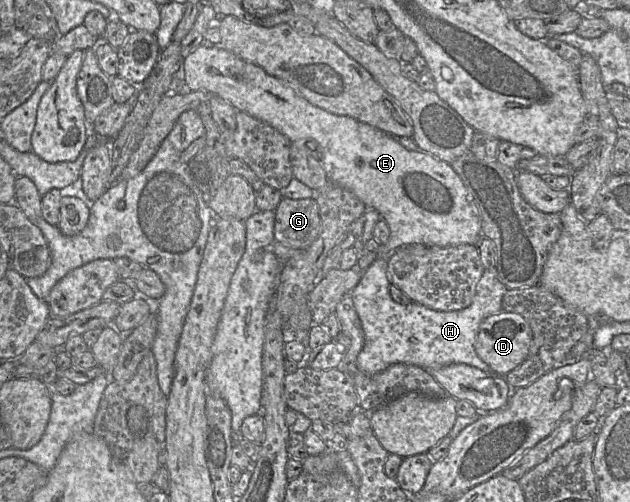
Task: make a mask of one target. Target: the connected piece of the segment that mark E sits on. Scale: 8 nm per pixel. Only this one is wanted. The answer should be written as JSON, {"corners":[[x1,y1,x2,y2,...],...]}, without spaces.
{"corners":[[201,44,185,56,182,65,184,81,190,90,205,90,225,99,237,111,244,111,269,124,291,142,300,139,315,140,319,149,320,162,329,182,351,191,368,209,373,209,380,214,389,226,389,240,381,244,377,252,364,251,356,263,362,271,366,270,377,258,387,258,394,251,406,245,423,244,438,247,478,245,482,239,478,206,449,163,421,150,410,151,393,136,367,123,349,116,332,114,311,104,289,85,269,75,260,66,244,61,220,45]]}

